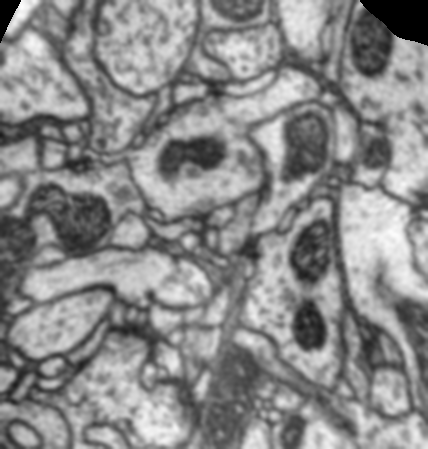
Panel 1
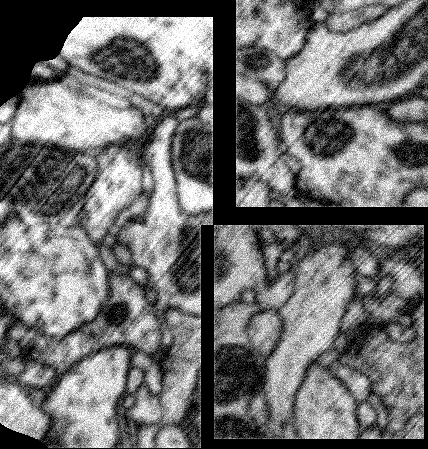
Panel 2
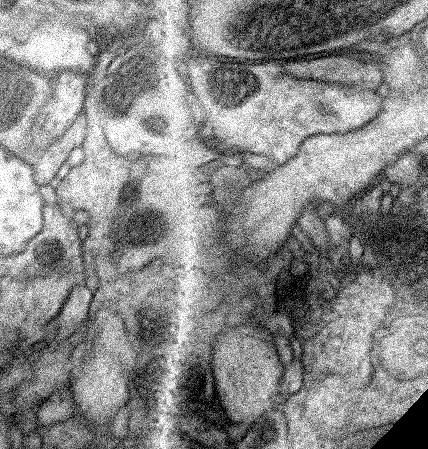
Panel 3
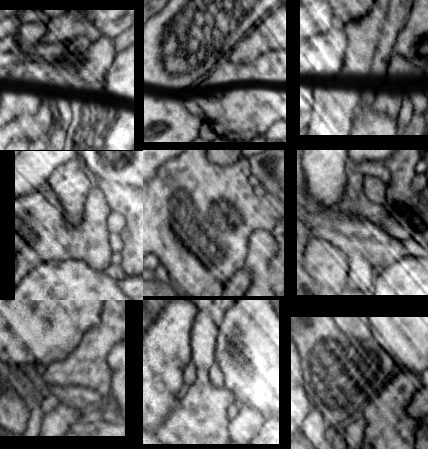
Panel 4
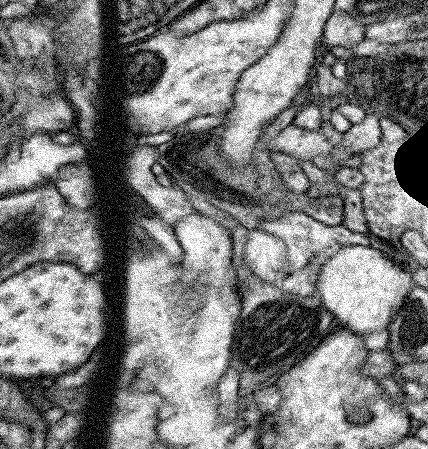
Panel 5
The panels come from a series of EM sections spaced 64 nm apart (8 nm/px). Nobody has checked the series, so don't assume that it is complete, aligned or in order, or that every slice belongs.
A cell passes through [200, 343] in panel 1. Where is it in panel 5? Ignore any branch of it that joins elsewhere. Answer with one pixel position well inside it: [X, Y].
[308, 117]

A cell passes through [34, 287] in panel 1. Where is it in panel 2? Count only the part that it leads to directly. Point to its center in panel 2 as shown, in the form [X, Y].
[325, 285]

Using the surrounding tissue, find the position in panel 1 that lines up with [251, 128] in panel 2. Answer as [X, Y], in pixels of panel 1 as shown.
[311, 167]

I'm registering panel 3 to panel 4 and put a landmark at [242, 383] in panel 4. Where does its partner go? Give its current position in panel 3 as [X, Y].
[79, 371]

